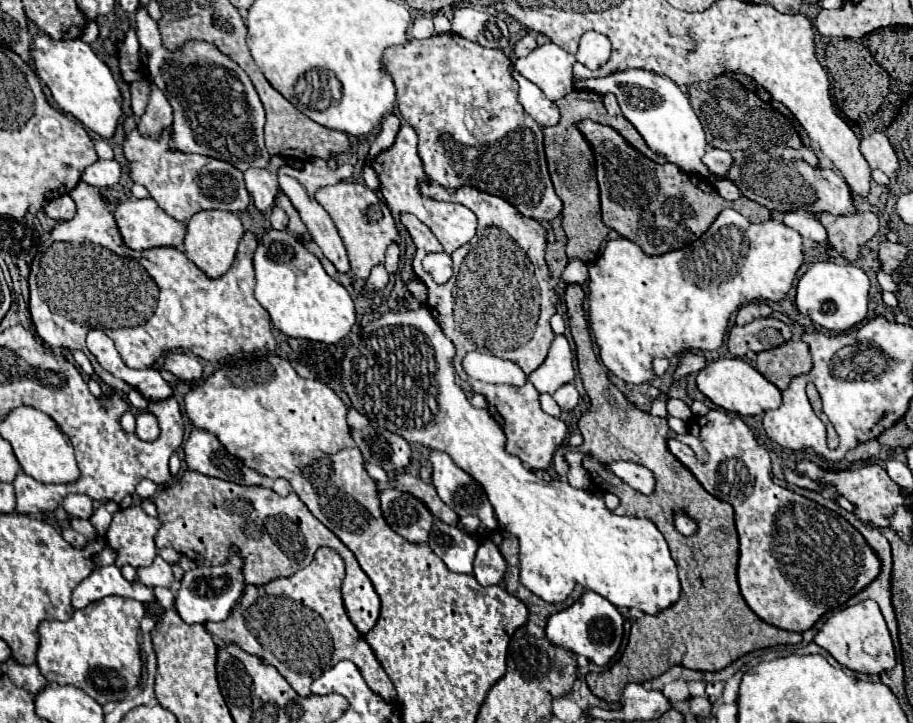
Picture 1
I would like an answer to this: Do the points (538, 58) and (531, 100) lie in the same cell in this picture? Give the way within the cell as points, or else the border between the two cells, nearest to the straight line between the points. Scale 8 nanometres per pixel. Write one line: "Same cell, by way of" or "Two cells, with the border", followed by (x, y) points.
Two cells, with the border (513, 68), (523, 75), (525, 79), (537, 85), (551, 101), (556, 102)

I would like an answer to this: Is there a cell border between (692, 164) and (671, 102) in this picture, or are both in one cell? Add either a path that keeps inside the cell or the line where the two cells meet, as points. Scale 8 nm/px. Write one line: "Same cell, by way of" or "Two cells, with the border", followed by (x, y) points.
Same cell, by way of (689, 161)

